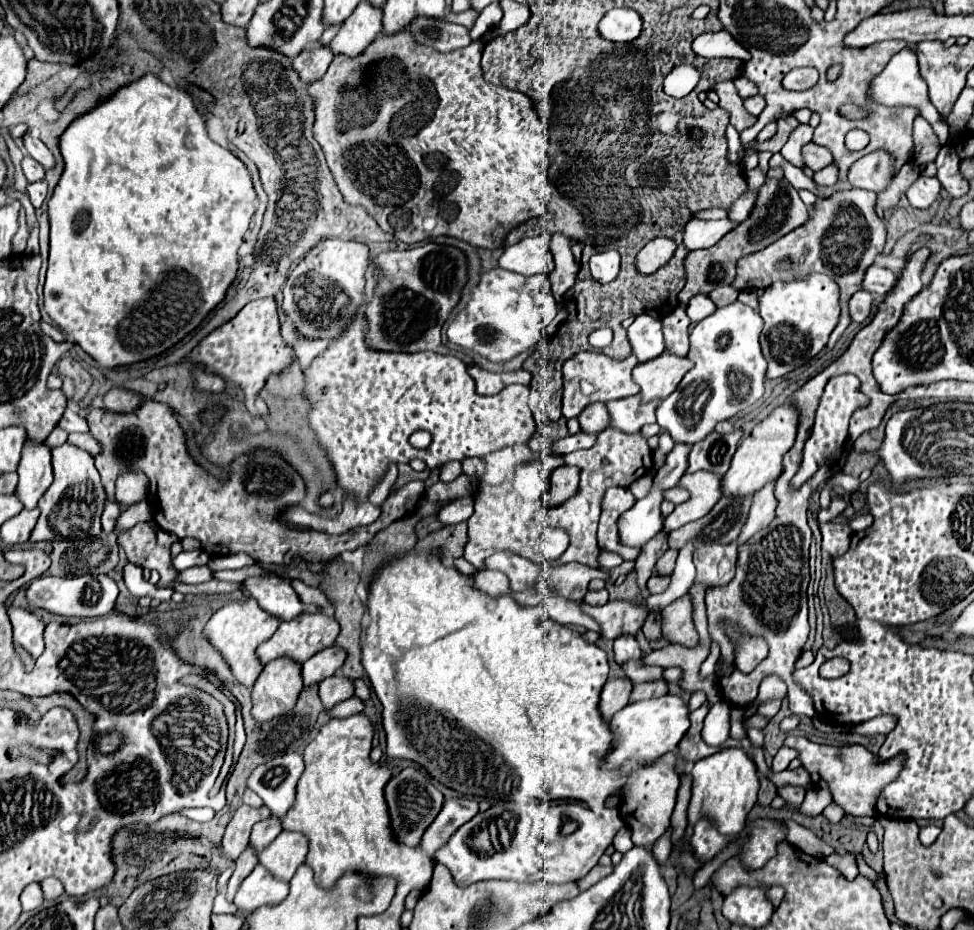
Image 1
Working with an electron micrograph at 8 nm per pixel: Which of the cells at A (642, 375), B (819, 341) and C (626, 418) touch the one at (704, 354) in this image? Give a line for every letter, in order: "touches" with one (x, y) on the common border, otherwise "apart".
A: touches (681, 379)
B: touches (759, 343)
C: touches (655, 411)

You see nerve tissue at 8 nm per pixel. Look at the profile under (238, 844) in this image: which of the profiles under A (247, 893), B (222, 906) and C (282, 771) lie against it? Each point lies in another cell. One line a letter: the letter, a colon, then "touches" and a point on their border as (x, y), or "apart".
A: apart
B: apart
C: touches (268, 808)

